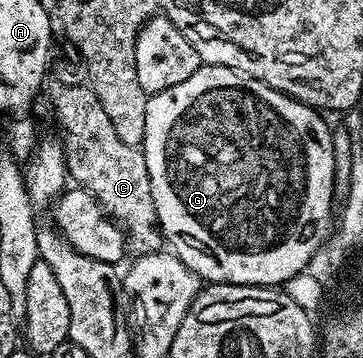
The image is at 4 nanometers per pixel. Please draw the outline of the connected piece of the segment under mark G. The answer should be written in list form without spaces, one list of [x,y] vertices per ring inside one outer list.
[[[203,67],[196,71],[196,75],[192,79],[188,79],[184,85],[172,87],[168,93],[155,93],[152,99],[146,102],[146,118],[144,119],[144,139],[140,146],[144,159],[148,163],[148,175],[152,183],[152,197],[156,203],[156,211],[158,212],[158,224],[160,226],[161,236],[166,237],[166,241],[173,254],[178,256],[188,268],[195,273],[203,282],[219,281],[222,285],[278,285],[285,286],[286,281],[307,272],[311,268],[310,260],[318,253],[318,248],[322,245],[322,240],[330,233],[330,216],[334,213],[336,200],[333,191],[334,177],[334,160],[336,151],[334,151],[334,137],[330,134],[330,129],[326,126],[326,121],[321,112],[315,109],[313,105],[305,105],[302,101],[297,101],[294,97],[289,97],[286,93],[275,93],[272,87],[263,85],[254,80],[253,77],[238,74],[234,69],[220,69],[217,67]]]

